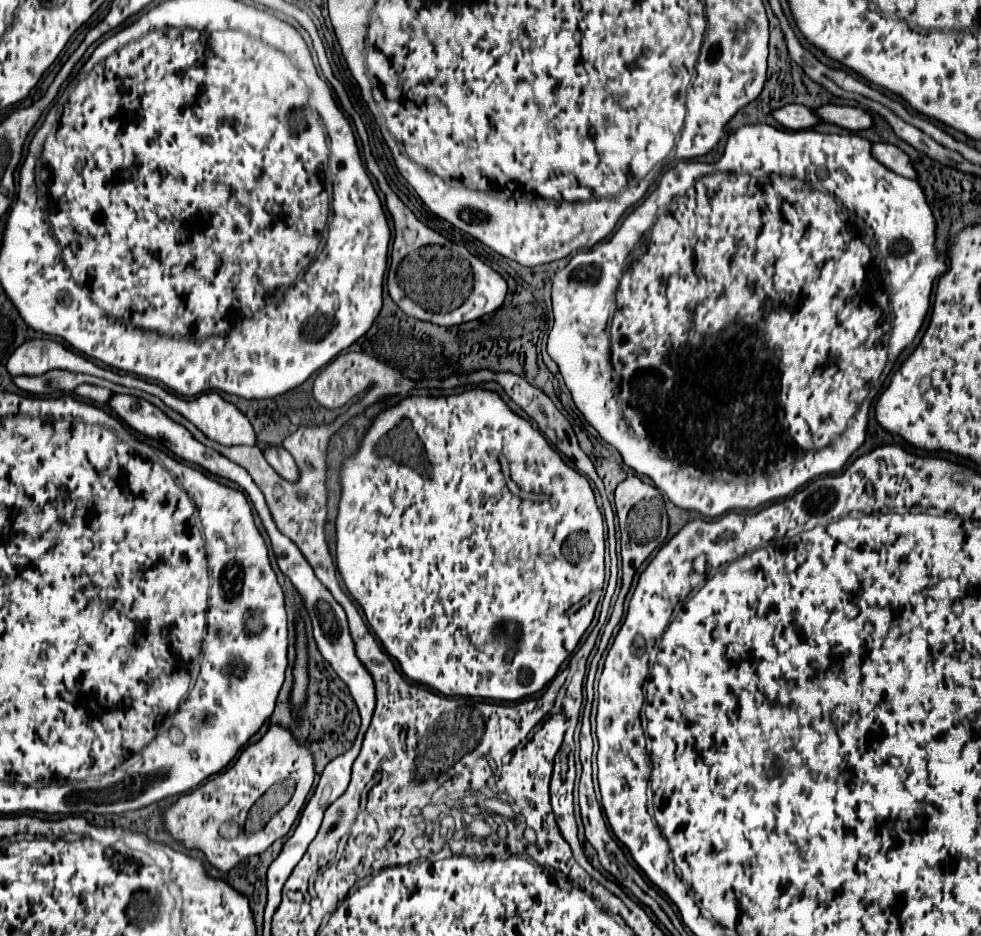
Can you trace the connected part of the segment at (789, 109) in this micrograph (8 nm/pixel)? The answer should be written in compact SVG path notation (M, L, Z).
M784 105L772 111L772 117L786 129L808 129L820 123L820 119L812 113L812 109L804 105Z

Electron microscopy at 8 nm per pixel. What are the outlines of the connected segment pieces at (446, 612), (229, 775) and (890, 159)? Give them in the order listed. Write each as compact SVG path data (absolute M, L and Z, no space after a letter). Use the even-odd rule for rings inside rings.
M468 389L462 391L458 395L438 395L438 397L426 397L426 395L412 395L412 397L404 397L398 403L394 403L388 409L382 409L370 423L370 427L366 429L362 441L358 443L358 449L344 457L342 467L340 467L340 503L338 503L338 517L336 517L336 565L338 571L344 579L344 585L348 589L348 593L358 601L358 605L364 609L364 615L372 627L372 631L376 633L376 637L382 641L384 649L388 651L390 657L394 657L400 663L402 673L422 685L428 685L430 689L442 693L442 695L464 695L464 697L484 697L484 699L496 699L496 701L518 701L524 697L530 697L534 693L538 693L540 689L544 689L544 685L548 685L554 675L558 673L560 665L564 663L564 659L568 659L568 655L574 651L574 647L578 645L578 641L582 639L584 631L588 629L588 625L592 623L598 599L601 598L604 588L604 554L606 549L606 538L604 534L604 517L598 511L596 499L594 499L594 491L588 483L588 479L584 475L580 475L578 471L574 471L572 467L568 467L564 463L564 459L552 449L552 445L546 441L546 437L532 427L530 421L526 421L524 417L518 417L506 403L504 399L496 393L496 391L486 391L486 389ZM502 461L508 465L508 473L502 467Z
M270 727L260 741L248 745L240 753L238 761L226 773L182 795L170 809L166 809L164 825L174 839L184 841L186 847L190 849L202 851L214 867L218 867L220 871L230 871L242 859L264 853L276 839L284 837L290 831L292 823L298 817L298 811L306 801L312 781L314 781L314 759L308 753L308 749L304 749L290 731L282 727Z
M872 143L872 155L888 169L896 171L898 175L904 175L908 179L916 179L916 169L910 161L910 157L890 143Z

